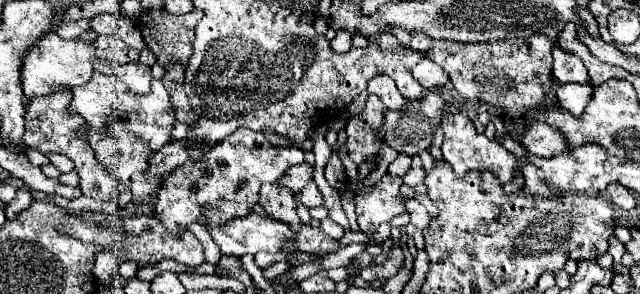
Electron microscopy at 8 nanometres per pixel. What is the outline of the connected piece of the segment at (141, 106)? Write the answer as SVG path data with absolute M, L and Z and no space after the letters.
M95 73L89 79L89 83L77 87L75 91L71 91L71 95L73 95L73 99L69 103L69 109L79 113L93 131L101 131L103 127L107 127L111 123L125 123L129 133L133 133L139 139L143 139L145 143L149 143L151 153L155 153L157 149L161 149L163 145L169 143L169 133L175 125L175 111L169 101L169 93L161 81L153 81L149 95L137 97L117 77Z

